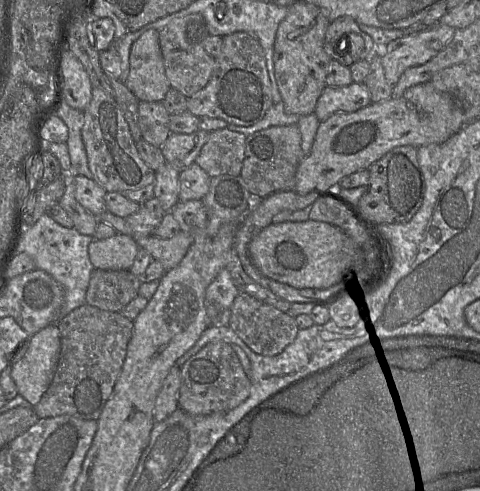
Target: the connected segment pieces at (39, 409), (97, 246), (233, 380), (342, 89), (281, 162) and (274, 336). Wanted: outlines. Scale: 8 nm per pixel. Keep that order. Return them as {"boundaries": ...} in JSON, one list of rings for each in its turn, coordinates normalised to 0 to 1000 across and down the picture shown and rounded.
{"boundaries":[[[[177,617],[119,656],[125,672],[125,729],[108,778],[71,837],[81,853],[125,845],[204,855],[254,756],[279,654],[250,635],[206,629]]],[[[244,473],[227,485],[196,487],[183,499],[183,519],[196,546],[269,550],[290,507],[275,481]]],[[[463,695],[429,701],[377,747],[371,825],[402,847],[477,837],[519,804],[523,778],[481,703]]],[[[758,169],[723,175],[679,175],[660,204],[654,232],[669,246],[696,230],[729,230],[771,214],[773,196]]],[[[617,253],[558,259],[513,279],[500,358],[529,403],[550,405],[579,389],[613,387],[619,342],[635,320],[627,293],[627,271]]],[[[498,597],[492,603],[479,631],[477,666],[523,713],[548,725],[583,721],[615,692],[625,672],[613,646],[513,597]]]]}

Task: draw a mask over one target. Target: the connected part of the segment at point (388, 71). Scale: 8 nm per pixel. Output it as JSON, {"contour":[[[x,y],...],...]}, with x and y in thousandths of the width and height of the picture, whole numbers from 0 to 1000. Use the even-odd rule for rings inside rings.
{"contour":[[[906,49],[815,84],[790,106],[806,167],[821,175],[846,141],[898,122],[929,94],[948,63],[944,55]]]}

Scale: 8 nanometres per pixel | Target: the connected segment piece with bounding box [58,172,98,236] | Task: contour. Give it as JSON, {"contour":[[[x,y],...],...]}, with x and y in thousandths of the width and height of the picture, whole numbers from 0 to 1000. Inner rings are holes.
{"contour":[[[152,350],[131,354],[135,389],[121,413],[142,434],[154,454],[154,464],[165,475],[194,481],[204,456],[202,442],[158,407],[154,356],[160,354]]]}

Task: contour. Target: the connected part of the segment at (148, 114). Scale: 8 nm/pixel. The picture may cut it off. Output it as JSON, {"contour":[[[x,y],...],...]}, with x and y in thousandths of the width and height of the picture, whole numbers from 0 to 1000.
{"contour":[[[290,206],[288,255],[294,279],[323,299],[335,301],[350,277],[354,234],[340,208]]]}

